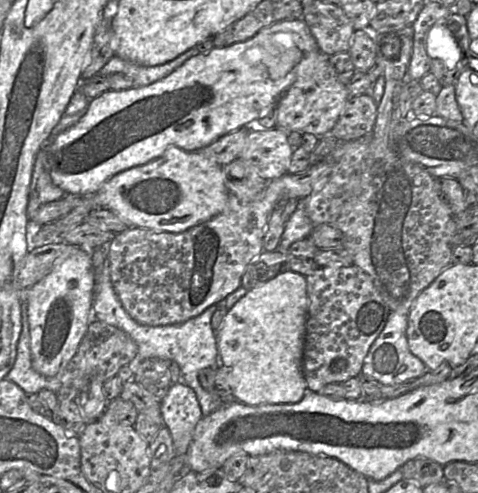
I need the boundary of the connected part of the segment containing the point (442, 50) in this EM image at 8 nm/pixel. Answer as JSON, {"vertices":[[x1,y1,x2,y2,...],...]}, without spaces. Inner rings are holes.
{"vertices":[[433,25,427,34,425,47,429,58,442,59,450,68,456,66,459,48,446,26]]}

